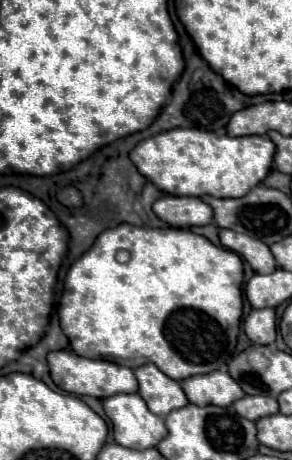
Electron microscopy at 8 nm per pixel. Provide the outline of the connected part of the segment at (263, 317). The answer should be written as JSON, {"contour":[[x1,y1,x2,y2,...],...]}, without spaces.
{"contour":[[272,308,252,310,244,320,244,332,254,344,274,344,276,340,276,312]]}

